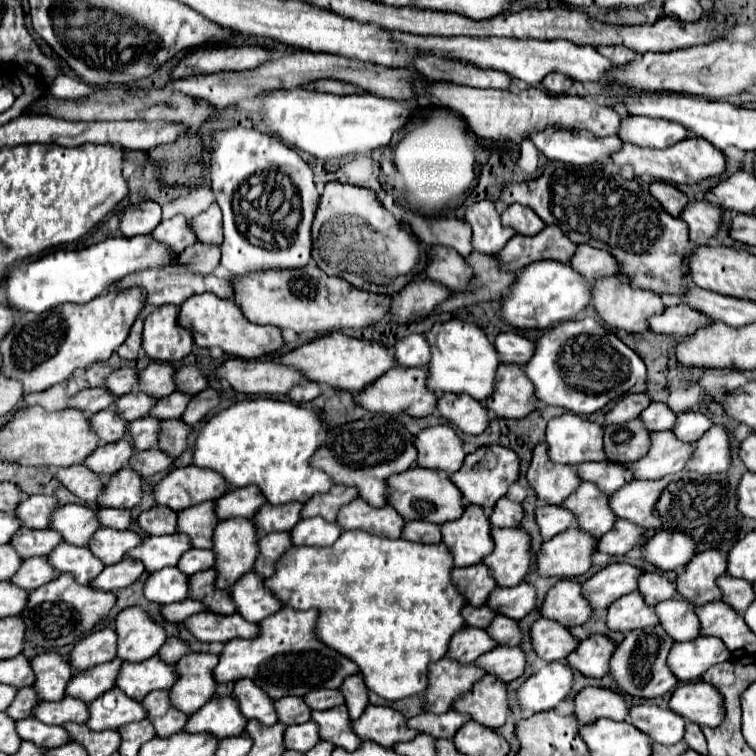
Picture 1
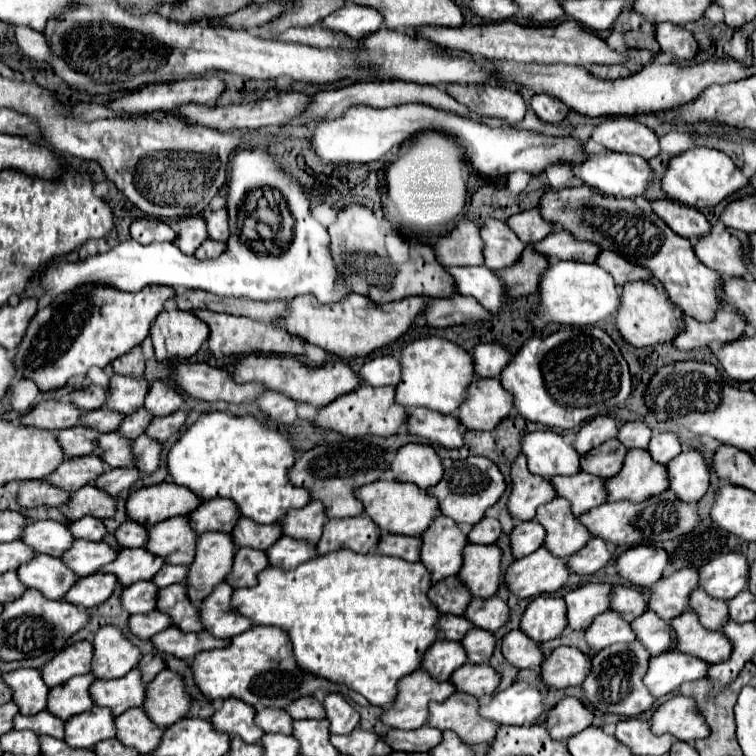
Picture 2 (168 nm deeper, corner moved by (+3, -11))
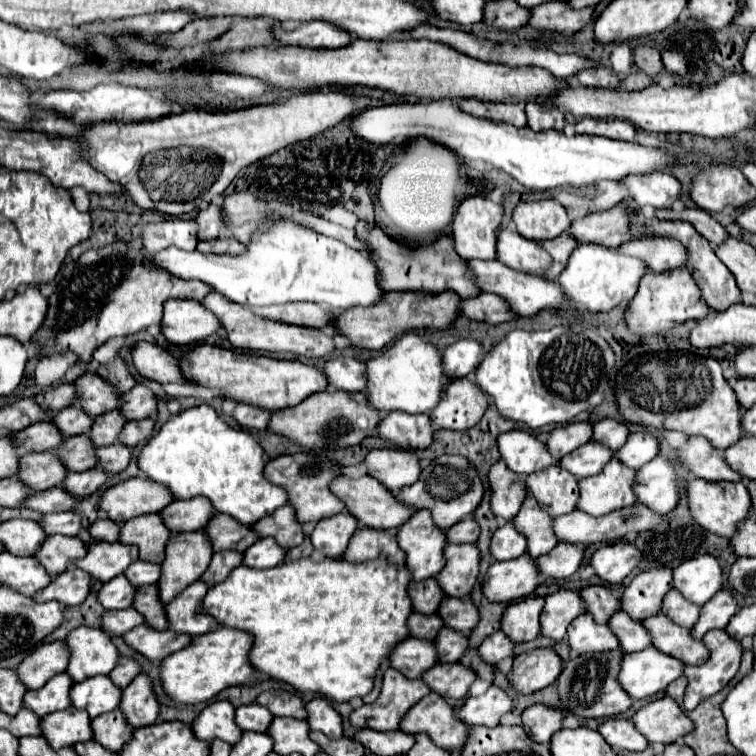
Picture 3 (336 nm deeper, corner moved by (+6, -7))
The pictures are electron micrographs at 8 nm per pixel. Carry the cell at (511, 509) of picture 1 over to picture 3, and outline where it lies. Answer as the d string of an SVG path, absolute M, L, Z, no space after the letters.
M463 519L461 523L453 525L447 535L449 535L449 543L475 543L479 539L481 527L475 519Z

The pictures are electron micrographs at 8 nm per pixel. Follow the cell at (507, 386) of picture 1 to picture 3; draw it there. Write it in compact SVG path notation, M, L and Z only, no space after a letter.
M469 377L451 379L445 385L439 407L431 411L431 421L439 429L465 431L481 421L489 403L489 395L475 381L469 381Z

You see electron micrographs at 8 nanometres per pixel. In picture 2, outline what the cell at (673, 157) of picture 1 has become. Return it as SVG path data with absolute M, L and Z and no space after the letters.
M696 147L670 159L670 167L662 179L662 189L668 193L672 201L678 201L696 209L716 207L720 201L732 197L746 185L748 185L748 179L742 175L742 171L734 165L734 161L726 153L706 149L706 147Z

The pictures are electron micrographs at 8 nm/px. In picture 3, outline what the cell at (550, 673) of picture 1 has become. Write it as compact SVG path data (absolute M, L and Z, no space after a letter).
M491 685L479 697L467 697L465 703L457 709L457 717L467 725L499 725L505 713L511 713L515 707L513 699L497 685Z

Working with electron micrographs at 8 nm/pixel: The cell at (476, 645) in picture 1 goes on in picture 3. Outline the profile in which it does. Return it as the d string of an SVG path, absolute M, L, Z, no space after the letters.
M409 637L405 643L399 643L389 657L393 669L401 671L403 675L409 675L409 679L421 677L425 671L429 671L433 665L439 663L437 647L435 643L427 639Z

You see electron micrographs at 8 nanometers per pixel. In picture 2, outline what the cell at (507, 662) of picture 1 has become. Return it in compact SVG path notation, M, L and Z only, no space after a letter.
M464 663L464 667L452 673L450 683L456 683L456 691L460 693L468 693L476 699L486 699L494 695L500 683L500 675L486 663L484 665Z

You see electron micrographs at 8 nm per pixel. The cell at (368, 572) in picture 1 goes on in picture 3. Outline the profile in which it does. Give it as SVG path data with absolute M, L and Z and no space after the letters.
M385 555L351 563L345 559L313 561L303 557L281 563L273 569L253 569L241 565L231 571L229 579L211 587L203 599L203 611L213 615L219 625L243 629L255 635L249 659L253 667L273 679L285 681L301 691L313 691L337 703L353 697L363 697L373 689L373 681L383 661L389 659L395 645L409 639L409 615L415 611L407 587L411 583L411 569L397 565Z

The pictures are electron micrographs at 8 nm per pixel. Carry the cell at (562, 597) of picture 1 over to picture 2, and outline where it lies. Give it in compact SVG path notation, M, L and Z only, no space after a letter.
M540 595L532 599L522 615L520 629L536 643L556 639L566 629L564 599L552 595Z

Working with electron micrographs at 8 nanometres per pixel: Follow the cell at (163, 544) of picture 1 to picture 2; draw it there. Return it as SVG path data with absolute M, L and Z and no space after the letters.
M138 547L138 549L120 549L116 559L108 563L108 567L102 567L100 571L116 575L118 583L128 587L136 581L152 579L162 565L164 559L148 553L144 547Z

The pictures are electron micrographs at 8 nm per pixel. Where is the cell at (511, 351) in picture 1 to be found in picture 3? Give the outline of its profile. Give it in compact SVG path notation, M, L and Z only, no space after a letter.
M459 339L449 345L443 353L443 363L447 377L467 377L477 371L485 357L485 349L481 343L473 339Z

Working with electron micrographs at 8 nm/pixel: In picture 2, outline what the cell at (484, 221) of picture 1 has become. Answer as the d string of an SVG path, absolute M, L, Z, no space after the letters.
M496 219L486 221L480 233L484 239L486 267L490 267L492 271L500 271L500 267L510 267L512 263L516 263L526 247L506 223Z

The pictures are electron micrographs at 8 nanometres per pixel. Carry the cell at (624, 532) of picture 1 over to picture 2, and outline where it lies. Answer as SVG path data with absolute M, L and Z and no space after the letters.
M592 537L588 547L582 547L580 551L576 551L576 555L568 557L568 567L572 567L572 573L576 575L590 575L596 573L598 569L602 569L608 561L610 561L610 547L604 539Z

